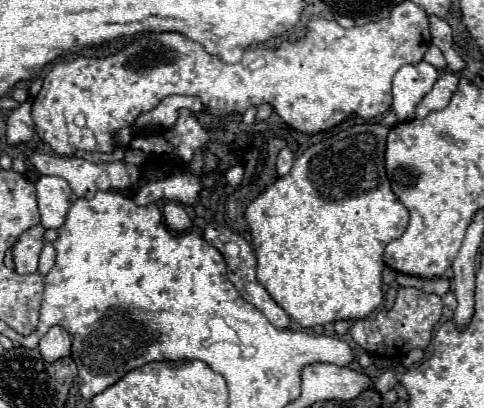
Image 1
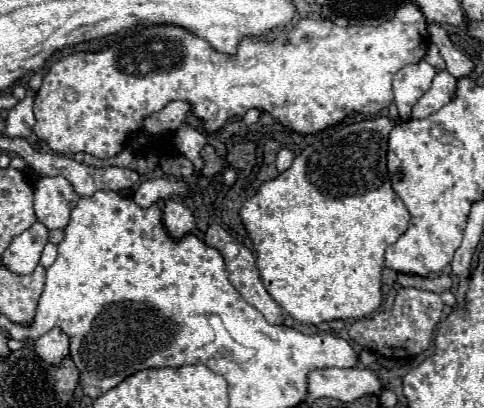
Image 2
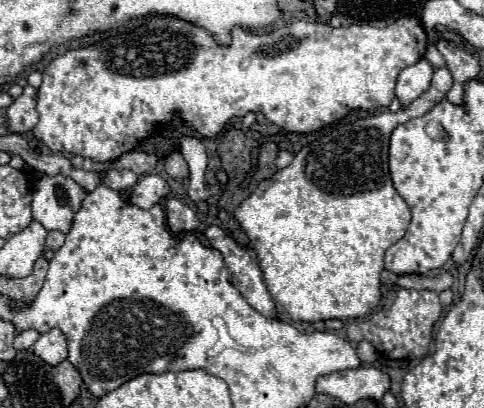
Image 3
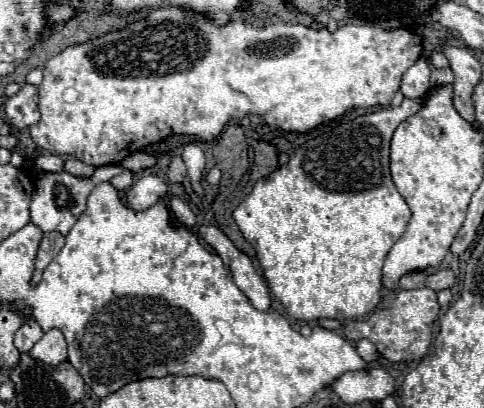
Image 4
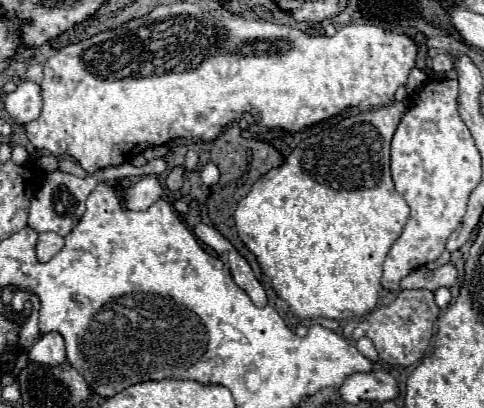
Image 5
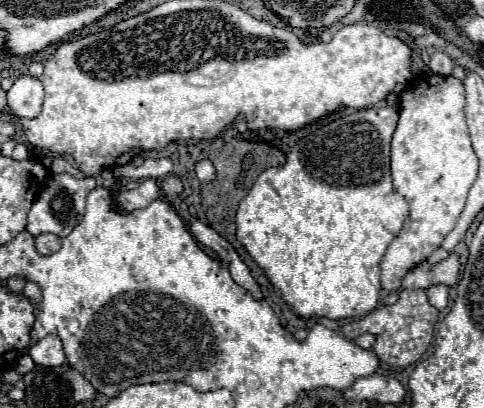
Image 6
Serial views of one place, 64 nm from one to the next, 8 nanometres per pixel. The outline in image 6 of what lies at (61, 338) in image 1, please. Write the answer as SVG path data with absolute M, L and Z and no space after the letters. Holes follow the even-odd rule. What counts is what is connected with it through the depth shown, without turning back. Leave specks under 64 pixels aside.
M48 334L42 340L38 340L36 344L32 344L28 354L40 366L62 366L66 362L62 342L56 334Z

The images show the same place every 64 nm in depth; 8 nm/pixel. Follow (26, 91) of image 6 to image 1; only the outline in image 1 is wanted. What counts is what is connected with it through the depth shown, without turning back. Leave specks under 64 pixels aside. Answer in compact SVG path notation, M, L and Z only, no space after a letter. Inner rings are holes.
M24 102L8 116L6 140L8 144L16 146L16 144L26 144L32 136L34 136L34 122L30 116L30 102Z

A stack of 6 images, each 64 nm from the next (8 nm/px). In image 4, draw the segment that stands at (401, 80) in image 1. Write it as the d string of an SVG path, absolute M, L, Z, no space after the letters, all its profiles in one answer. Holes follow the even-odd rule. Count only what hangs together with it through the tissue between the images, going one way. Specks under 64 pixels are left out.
M420 58L414 66L410 66L400 84L400 92L406 98L422 98L430 90L430 64L426 58Z

